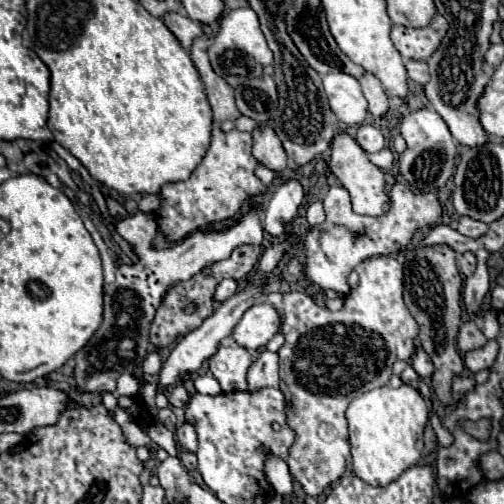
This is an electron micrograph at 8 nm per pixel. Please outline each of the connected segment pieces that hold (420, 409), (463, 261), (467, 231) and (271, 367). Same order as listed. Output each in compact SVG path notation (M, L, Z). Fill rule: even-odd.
M385 385L353 399L347 407L347 421L355 475L373 487L387 487L393 483L393 479L419 461L427 419L429 409L419 391L411 385L401 385L397 389Z
M463 253L461 259L459 259L459 269L461 269L461 273L463 273L465 277L469 277L469 275L473 275L475 267L477 267L477 257L475 257L473 253Z
M461 217L457 231L459 231L461 235L465 235L465 237L477 239L477 237L485 235L485 233L489 231L489 227L487 227L485 223L481 223L481 221L475 221L475 219L469 219L469 217Z
M263 351L257 361L251 363L247 373L249 391L261 387L279 387L279 355L273 351Z

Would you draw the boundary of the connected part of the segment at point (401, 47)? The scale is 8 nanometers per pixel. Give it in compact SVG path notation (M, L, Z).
M435 15L429 27L403 27L393 25L391 39L403 59L421 59L427 61L433 51L439 47L443 35L447 33L447 19Z

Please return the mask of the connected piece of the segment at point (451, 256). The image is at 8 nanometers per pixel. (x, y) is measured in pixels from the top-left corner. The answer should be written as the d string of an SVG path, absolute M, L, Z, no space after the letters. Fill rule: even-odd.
M433 245L425 249L411 247L405 251L405 283L403 299L409 313L419 323L419 337L425 353L435 365L433 391L439 401L449 407L455 403L451 383L455 375L463 373L463 359L457 351L457 331L461 325L461 273L455 263L455 251L447 245Z

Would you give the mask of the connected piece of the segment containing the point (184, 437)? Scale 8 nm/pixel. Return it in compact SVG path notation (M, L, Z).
M185 423L185 425L177 427L175 437L177 437L177 443L181 445L181 449L197 453L197 435L195 435L195 427L191 423Z

